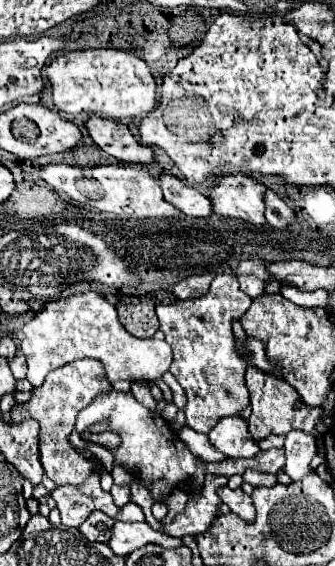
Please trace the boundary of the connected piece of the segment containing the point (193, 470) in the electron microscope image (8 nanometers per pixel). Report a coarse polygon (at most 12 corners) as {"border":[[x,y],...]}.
{"border":[[111,390],[79,412],[83,436],[105,422],[121,438],[115,466],[153,500],[189,484],[209,464],[131,392]]}

